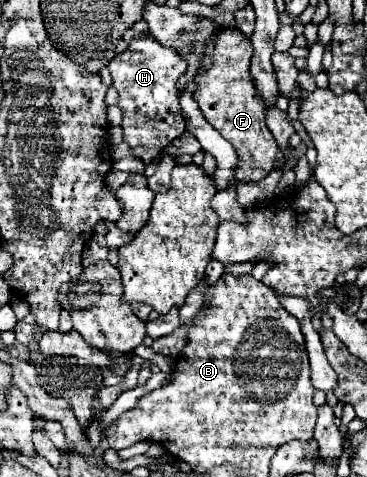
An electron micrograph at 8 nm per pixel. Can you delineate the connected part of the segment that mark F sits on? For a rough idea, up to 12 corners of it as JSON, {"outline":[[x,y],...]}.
{"outline":[[237,28],[217,34],[193,100],[237,152],[235,182],[265,178],[279,146]]}

